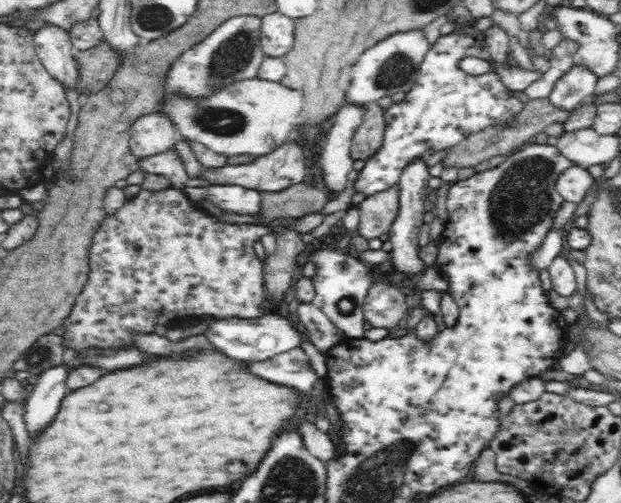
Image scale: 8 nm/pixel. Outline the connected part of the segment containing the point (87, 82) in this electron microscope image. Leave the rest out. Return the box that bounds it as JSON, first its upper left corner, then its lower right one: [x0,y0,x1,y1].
[75,38,123,92]

